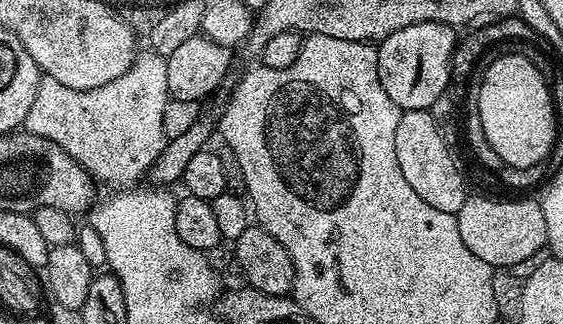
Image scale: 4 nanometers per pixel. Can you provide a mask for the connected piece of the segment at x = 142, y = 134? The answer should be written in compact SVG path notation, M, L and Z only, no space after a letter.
M154 51L146 52L140 52L136 56L125 75L113 79L113 83L105 83L105 87L89 91L77 91L73 87L65 87L65 83L57 83L57 79L44 76L37 87L33 107L29 107L26 132L41 135L60 145L96 182L116 181L119 185L127 185L130 181L137 180L142 173L150 174L155 161L168 143L162 119L169 100L169 79L165 79L166 60Z

